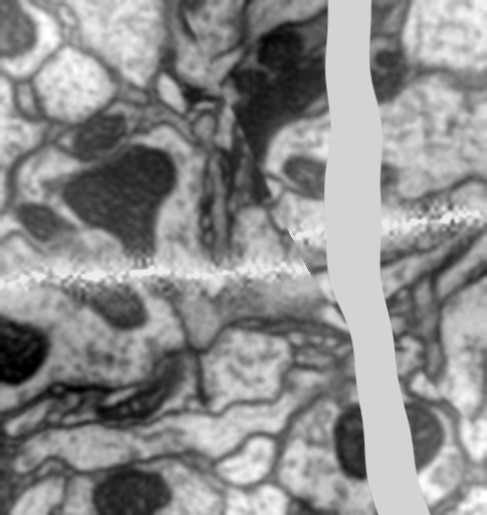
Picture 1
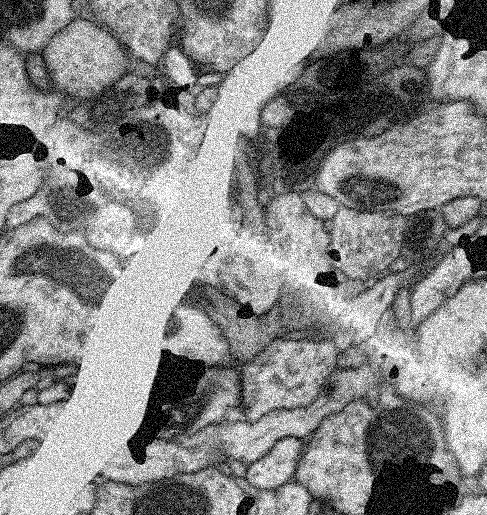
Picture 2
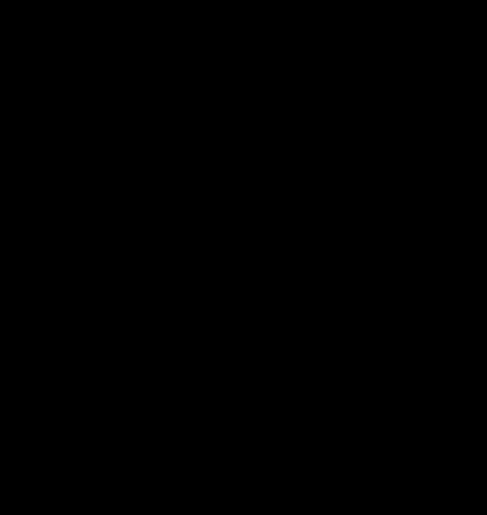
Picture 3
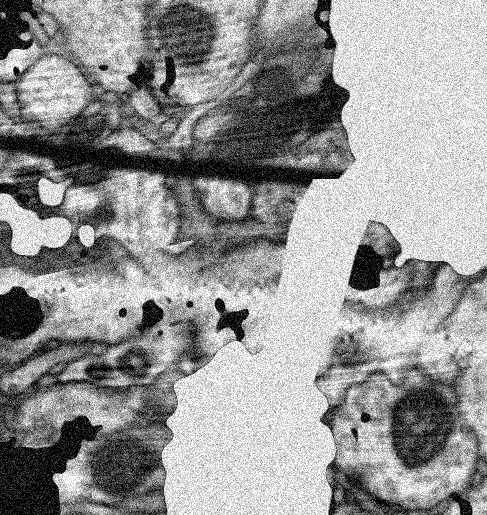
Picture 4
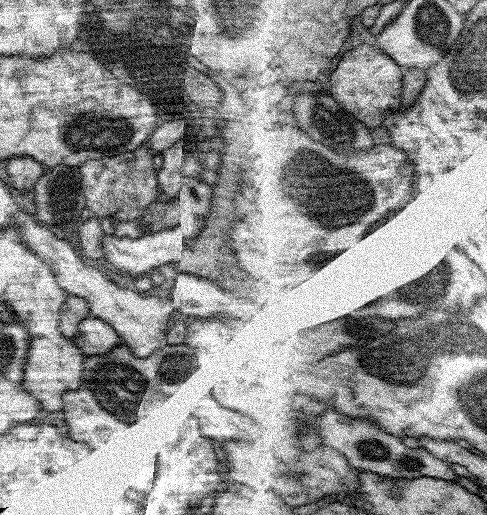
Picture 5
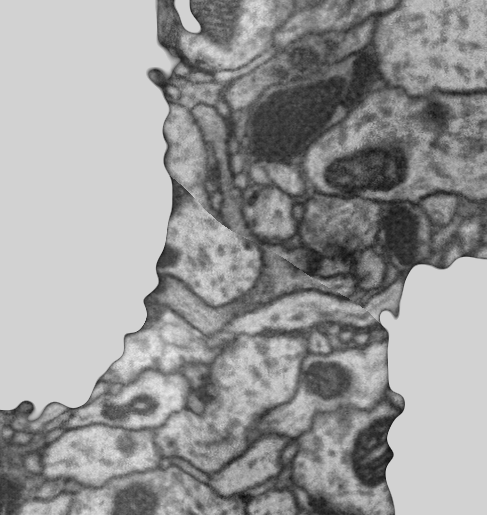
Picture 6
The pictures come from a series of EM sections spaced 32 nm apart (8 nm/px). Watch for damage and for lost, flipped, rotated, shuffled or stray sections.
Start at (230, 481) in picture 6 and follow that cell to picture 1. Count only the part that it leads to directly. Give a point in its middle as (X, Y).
(257, 459)

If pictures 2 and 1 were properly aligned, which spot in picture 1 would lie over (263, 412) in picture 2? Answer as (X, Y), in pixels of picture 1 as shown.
(225, 405)

